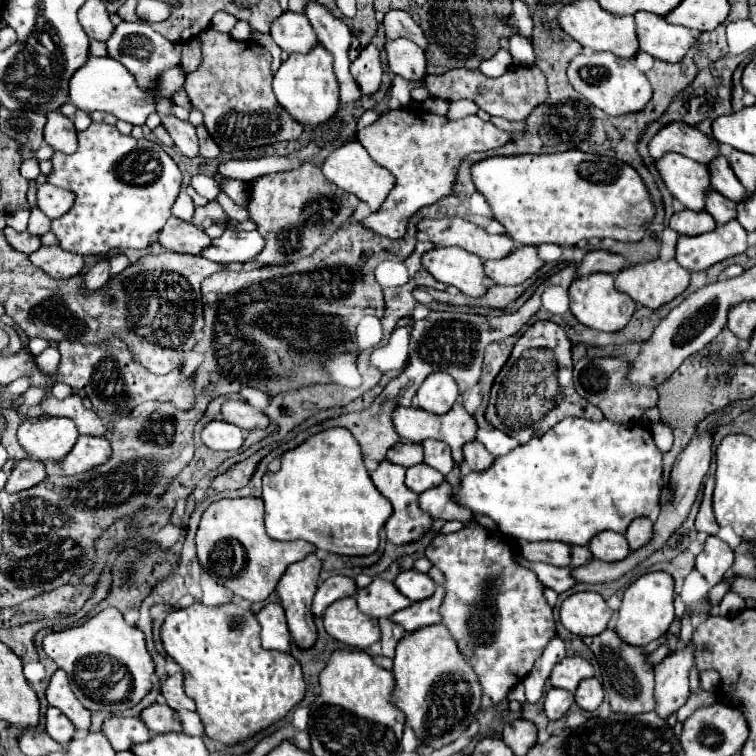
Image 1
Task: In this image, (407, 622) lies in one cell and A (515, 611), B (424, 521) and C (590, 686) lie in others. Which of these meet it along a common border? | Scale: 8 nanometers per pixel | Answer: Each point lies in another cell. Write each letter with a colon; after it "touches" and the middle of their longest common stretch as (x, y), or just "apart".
A: touches (441, 603)
B: apart
C: apart

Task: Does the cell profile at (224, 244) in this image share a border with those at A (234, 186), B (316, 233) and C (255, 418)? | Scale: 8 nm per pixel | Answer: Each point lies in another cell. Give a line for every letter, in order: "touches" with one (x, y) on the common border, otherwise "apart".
A: apart
B: touches (264, 244)
C: apart

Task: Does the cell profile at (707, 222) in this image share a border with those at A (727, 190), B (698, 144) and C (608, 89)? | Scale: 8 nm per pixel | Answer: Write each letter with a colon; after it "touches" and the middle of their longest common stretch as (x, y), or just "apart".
A: apart
B: apart
C: apart

